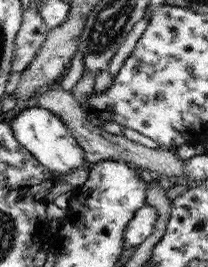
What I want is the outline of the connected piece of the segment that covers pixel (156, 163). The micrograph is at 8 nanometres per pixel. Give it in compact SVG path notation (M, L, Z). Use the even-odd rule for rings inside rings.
M57 85L54 87L42 87L36 91L31 97L39 107L52 111L61 119L63 117L63 123L67 126L67 129L71 132L71 135L77 140L77 143L84 151L84 165L78 167L72 172L64 174L57 174L58 181L64 181L71 187L76 189L82 183L85 183L88 178L89 166L99 161L125 161L134 165L137 165L146 170L150 170L156 175L157 178L168 177L171 180L177 180L184 175L184 159L181 159L174 150L169 149L152 149L147 146L141 145L135 141L127 139L124 134L112 134L105 131L99 126L93 125L93 122L88 119L84 114L81 105L73 97L72 92L60 89Z

